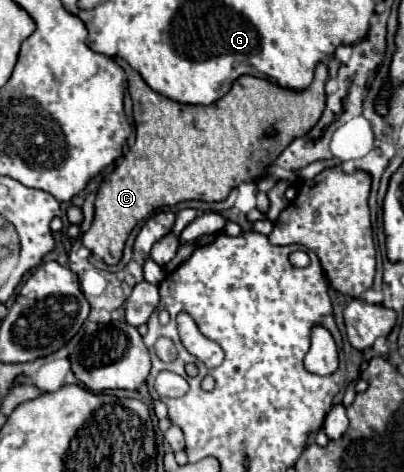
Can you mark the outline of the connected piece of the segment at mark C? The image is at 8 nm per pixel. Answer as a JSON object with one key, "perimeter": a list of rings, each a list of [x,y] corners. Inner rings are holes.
{"perimeter":[[[319,64],[315,68],[315,78],[311,86],[303,92],[291,92],[277,84],[271,84],[263,78],[243,76],[239,78],[231,92],[219,98],[211,106],[191,106],[177,104],[161,94],[153,92],[143,78],[125,66],[129,80],[129,94],[133,100],[133,118],[137,126],[137,142],[131,146],[115,170],[107,174],[99,186],[95,200],[95,220],[87,234],[83,234],[83,246],[97,254],[105,264],[113,266],[121,260],[127,236],[139,220],[155,212],[157,208],[175,206],[185,200],[203,200],[203,202],[221,202],[227,194],[237,188],[241,182],[251,182],[261,176],[261,152],[283,152],[295,138],[305,136],[319,122],[325,108],[325,82],[327,66]]]}

